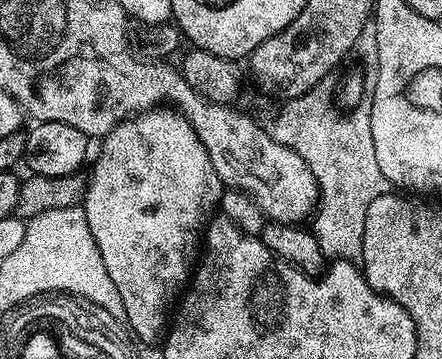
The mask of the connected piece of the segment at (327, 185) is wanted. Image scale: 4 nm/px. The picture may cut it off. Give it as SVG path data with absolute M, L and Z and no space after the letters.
M296 103L296 111L280 109L276 117L270 126L272 139L294 149L316 178L320 197L310 230L322 253L332 261L348 259L359 264L366 209L370 209L370 201L390 191L390 184L386 177L382 177L382 169L378 169L378 161L374 157L374 137L370 137L370 131L364 131L364 135L360 135L360 139L364 139L364 143L360 143L360 155L356 155L356 151L348 151L348 163L344 163L344 159L336 159L336 163L332 163L332 159L328 159L328 123L320 123L320 107L312 107L312 103L308 103L308 107L304 107L304 103Z

